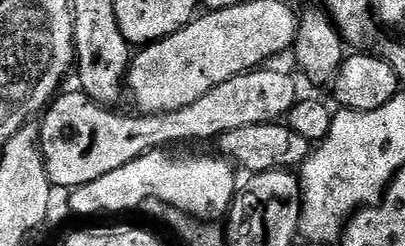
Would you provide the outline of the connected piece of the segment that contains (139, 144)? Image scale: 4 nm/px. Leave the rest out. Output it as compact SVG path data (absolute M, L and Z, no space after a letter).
M264 66L259 70L238 74L230 78L230 82L222 82L222 86L214 86L214 90L202 94L198 102L190 106L182 106L182 110L159 114L123 116L122 113L116 112L120 110L113 110L111 107L99 104L85 92L61 91L48 105L39 121L40 149L48 180L57 189L71 190L78 186L86 186L86 182L94 182L94 178L102 178L102 174L110 174L110 170L118 170L126 166L126 162L134 162L134 158L172 146L168 144L188 144L191 140L215 141L230 130L242 130L242 126L258 126L283 121L297 102L296 84L286 73L271 72L270 69L271 67Z

